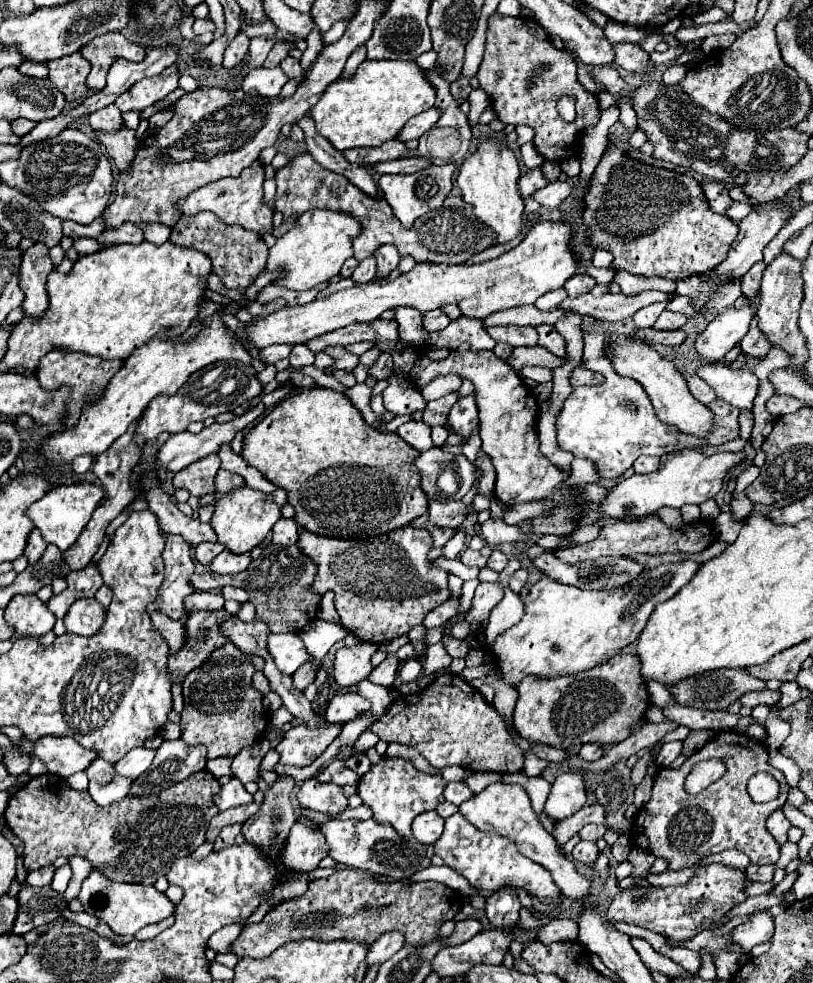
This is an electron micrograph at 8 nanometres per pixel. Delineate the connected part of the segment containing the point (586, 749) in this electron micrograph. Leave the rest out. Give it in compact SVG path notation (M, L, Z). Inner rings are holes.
M589 743L589 745L583 745L583 747L581 747L579 755L581 755L585 761L597 761L597 759L603 755L603 749L601 749L601 745L597 745L597 743Z

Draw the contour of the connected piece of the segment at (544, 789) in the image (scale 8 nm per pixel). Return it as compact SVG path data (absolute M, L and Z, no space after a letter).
M517 772L503 774L502 781L507 784L520 784L523 786L530 797L532 807L536 814L539 812L538 808L544 808L551 784L543 777L527 777L523 773Z

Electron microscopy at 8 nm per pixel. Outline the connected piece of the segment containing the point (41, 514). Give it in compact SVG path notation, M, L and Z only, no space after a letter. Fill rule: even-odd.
M91 483L59 485L59 487L53 487L51 491L47 491L39 501L35 501L27 509L27 515L33 521L33 525L41 531L45 543L55 543L61 551L65 551L77 541L77 537L89 523L89 517L101 499L103 499L103 489L97 485L91 485Z

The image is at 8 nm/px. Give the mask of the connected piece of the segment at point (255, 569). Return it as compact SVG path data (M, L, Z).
M269 543L263 547L259 559L251 561L251 565L243 573L233 575L217 575L217 573L195 573L193 587L197 591L221 589L225 585L243 587L249 593L249 601L259 609L257 619L269 625L269 633L301 633L311 621L317 619L317 611L321 605L321 595L311 591L311 585L317 577L317 563L301 553L297 545L275 545Z

